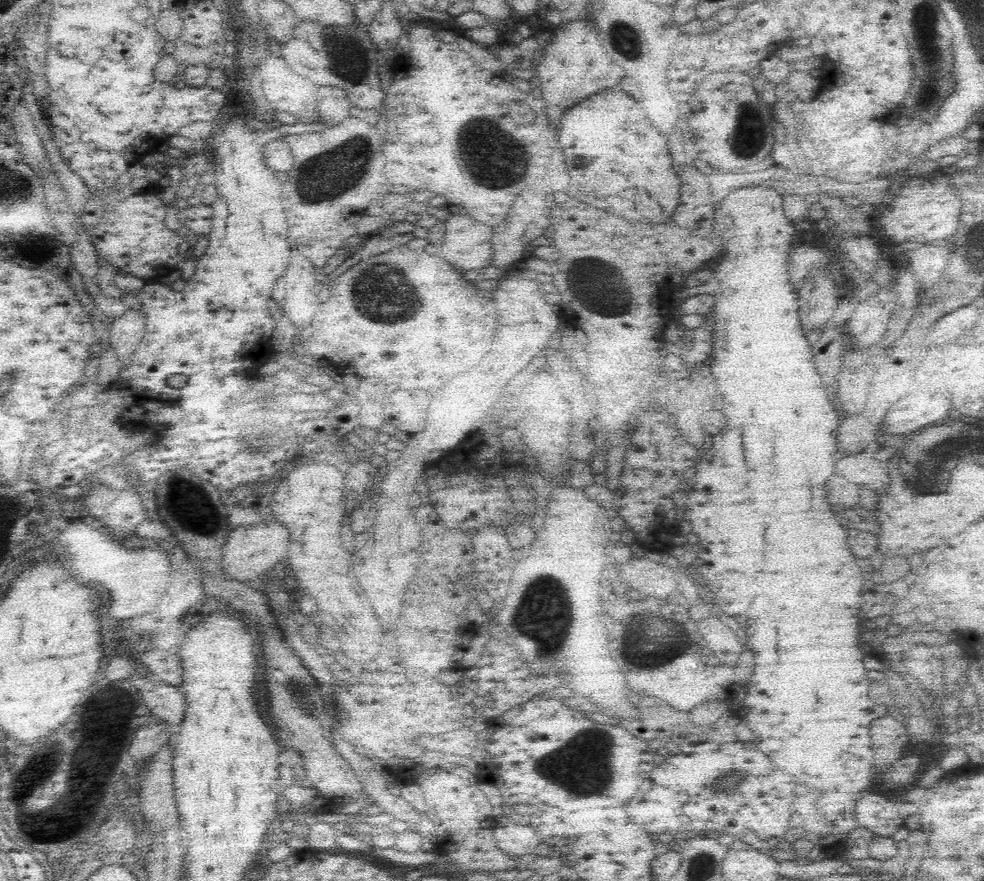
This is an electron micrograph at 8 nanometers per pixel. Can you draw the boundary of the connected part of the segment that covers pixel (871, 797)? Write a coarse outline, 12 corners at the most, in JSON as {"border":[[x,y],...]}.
{"border":[[864,790],[854,802],[856,826],[876,836],[904,829],[901,804]]}

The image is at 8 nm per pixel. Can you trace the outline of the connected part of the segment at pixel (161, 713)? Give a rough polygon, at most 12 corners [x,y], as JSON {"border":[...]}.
{"border":[[155,684],[140,695],[149,716],[177,732],[186,708],[178,687]]}

